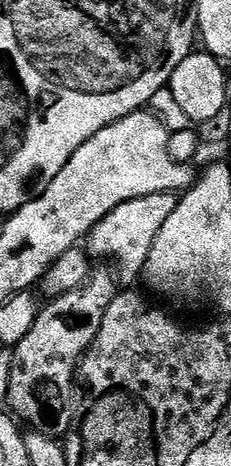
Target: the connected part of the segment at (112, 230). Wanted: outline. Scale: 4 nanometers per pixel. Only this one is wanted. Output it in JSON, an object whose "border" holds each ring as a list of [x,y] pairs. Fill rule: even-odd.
{"border":[[[170,192],[150,194],[146,198],[122,202],[122,206],[106,214],[106,218],[98,221],[92,229],[91,255],[105,256],[106,259],[113,260],[116,263],[115,271],[118,273],[119,283],[124,286],[135,285],[132,283],[141,279],[142,269],[152,249],[154,238],[158,230],[162,230],[162,222],[166,222],[166,218],[170,218],[170,214],[175,210],[176,202],[177,197]]]}

